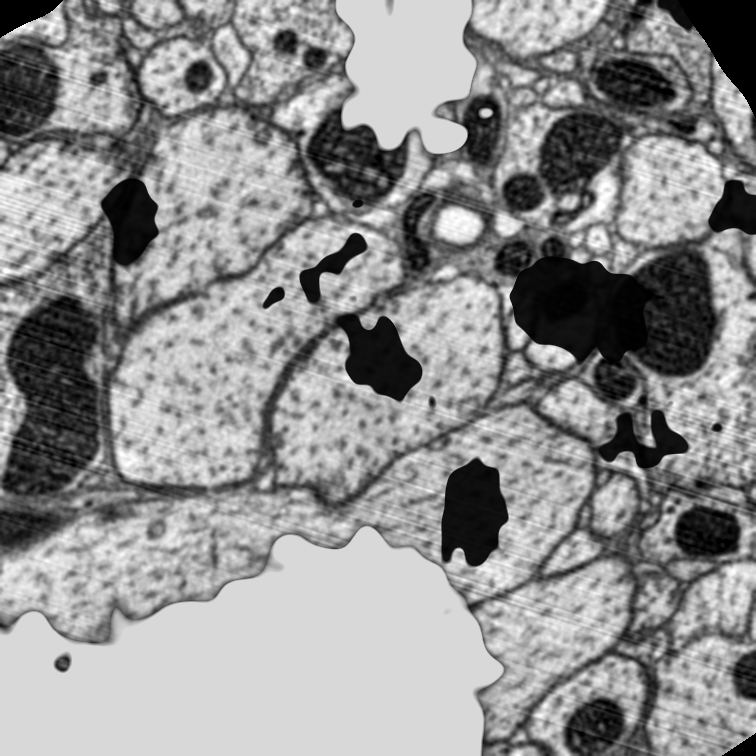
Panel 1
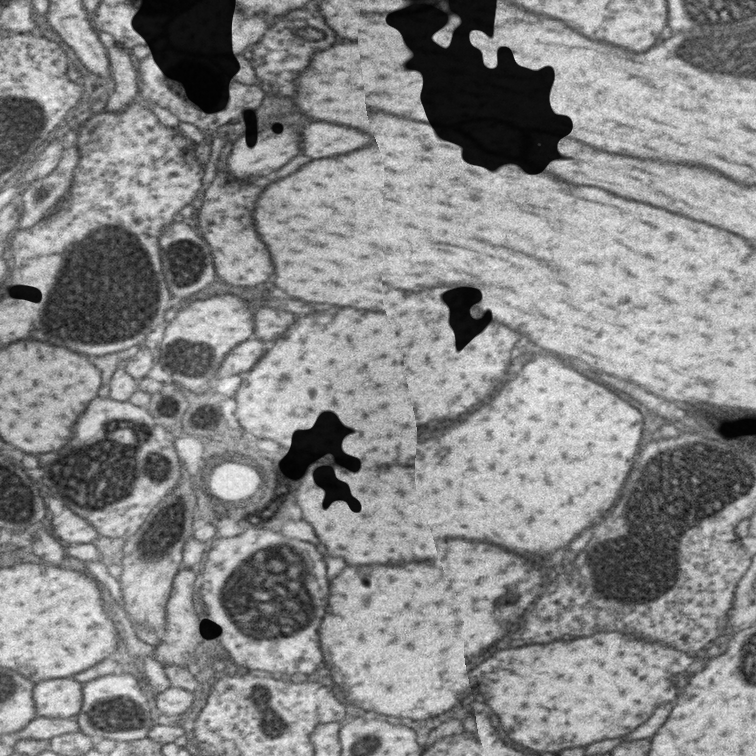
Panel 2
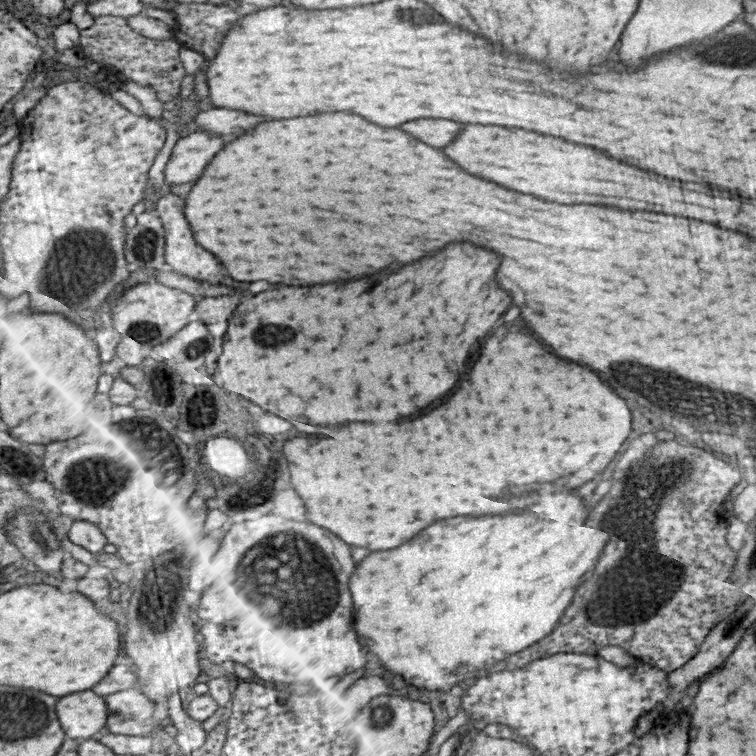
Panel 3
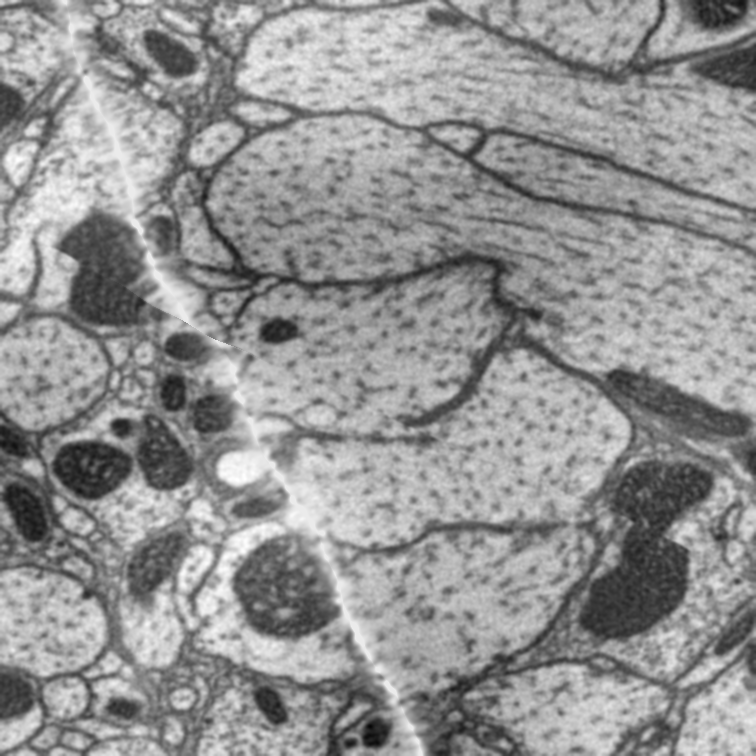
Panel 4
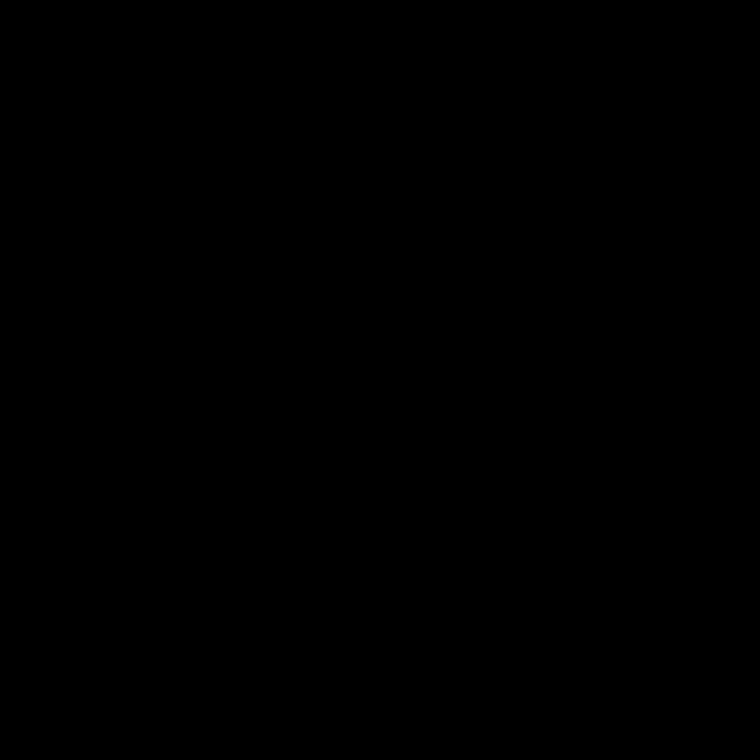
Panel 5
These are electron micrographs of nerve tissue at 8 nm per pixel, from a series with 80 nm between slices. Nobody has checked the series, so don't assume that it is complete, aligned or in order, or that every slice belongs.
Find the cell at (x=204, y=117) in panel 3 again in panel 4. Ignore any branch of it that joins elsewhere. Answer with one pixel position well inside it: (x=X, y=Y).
(x=256, y=115)

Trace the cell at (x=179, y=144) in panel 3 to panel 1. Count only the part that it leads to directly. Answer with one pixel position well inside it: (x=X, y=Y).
(x=616, y=504)

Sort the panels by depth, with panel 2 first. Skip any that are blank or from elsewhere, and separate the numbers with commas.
2, 1, 4, 3

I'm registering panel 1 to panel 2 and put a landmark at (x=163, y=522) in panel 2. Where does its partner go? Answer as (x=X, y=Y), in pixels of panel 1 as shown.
(x=489, y=150)

